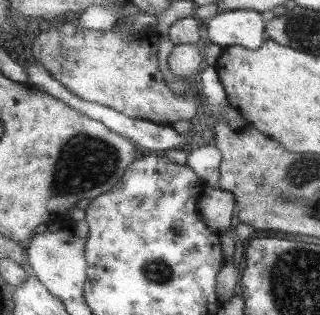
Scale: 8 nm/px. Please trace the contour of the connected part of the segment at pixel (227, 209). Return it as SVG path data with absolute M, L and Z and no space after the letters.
M206 187L201 198L198 198L201 219L212 228L212 231L222 234L232 223L234 200L232 193L228 191Z

